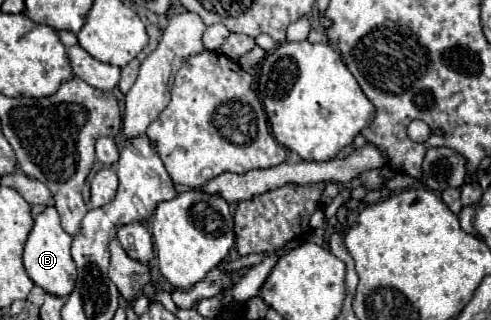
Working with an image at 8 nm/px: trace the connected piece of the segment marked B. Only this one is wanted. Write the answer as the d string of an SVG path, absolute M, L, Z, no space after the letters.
M46 207L44 213L34 217L34 227L24 245L24 267L38 287L56 297L68 297L68 293L72 293L72 285L76 285L76 265L70 257L70 243L72 237L62 229L54 207Z

